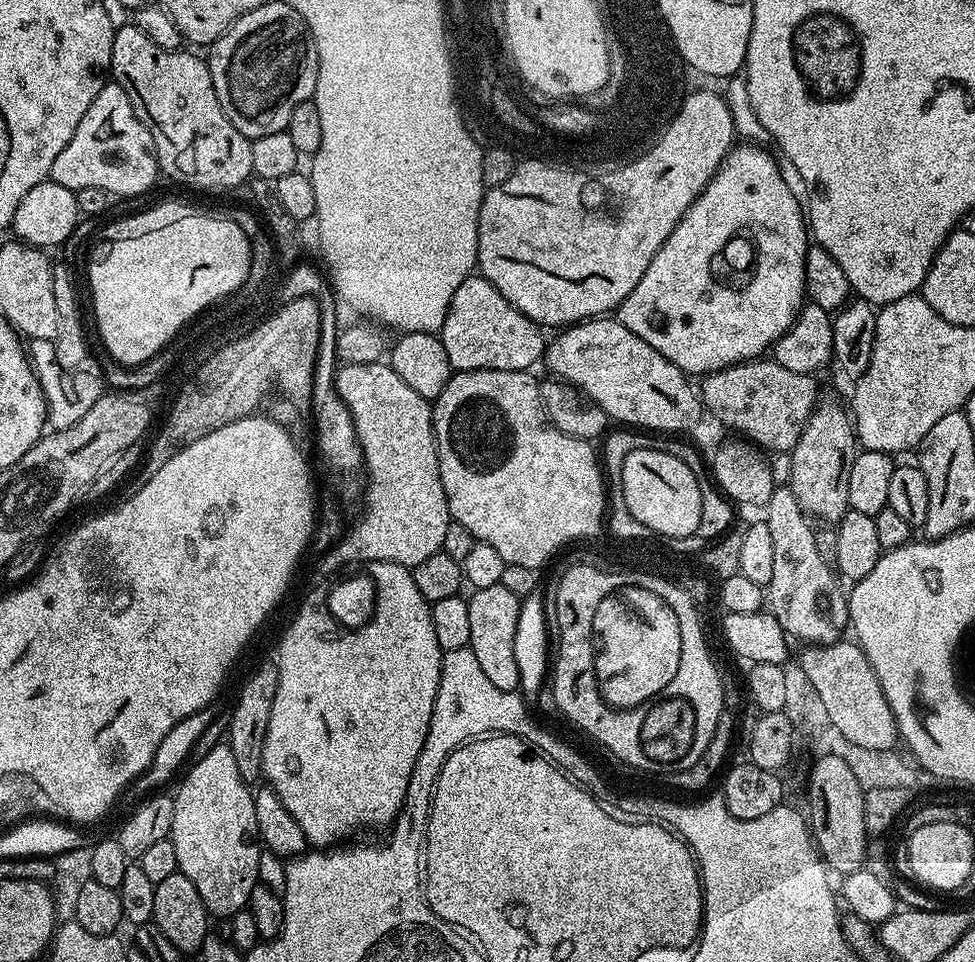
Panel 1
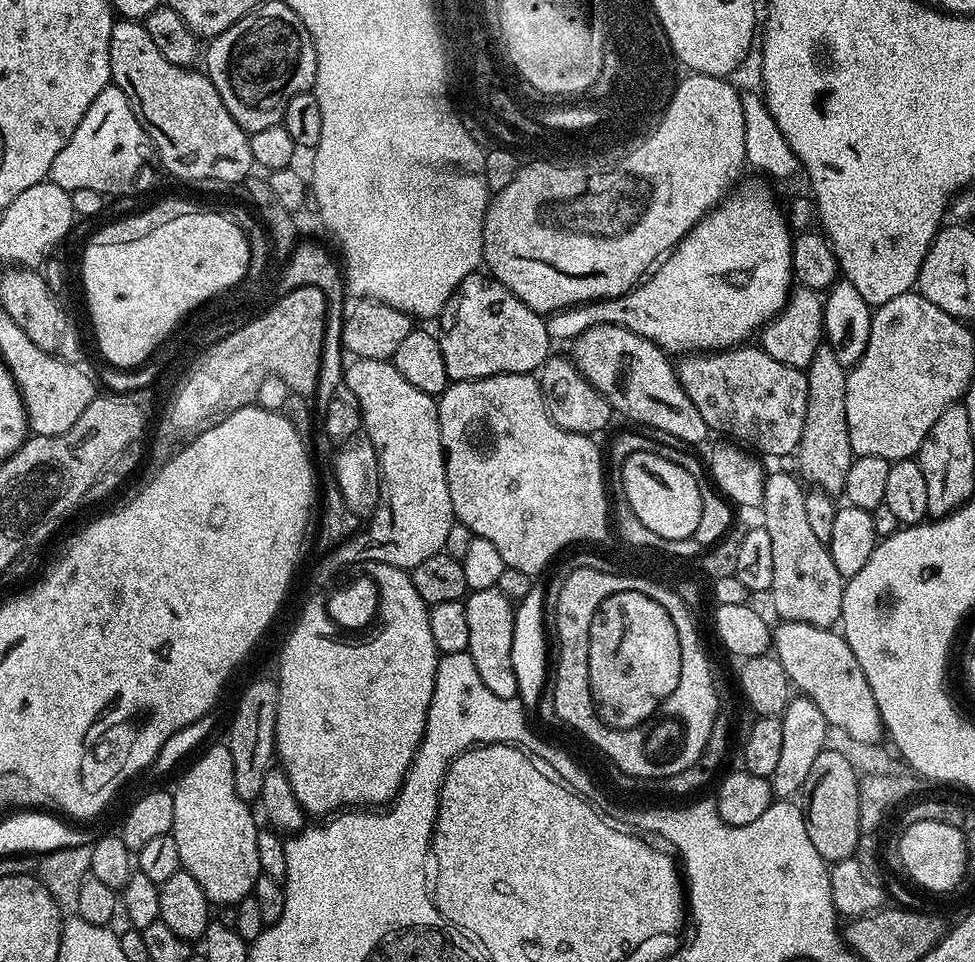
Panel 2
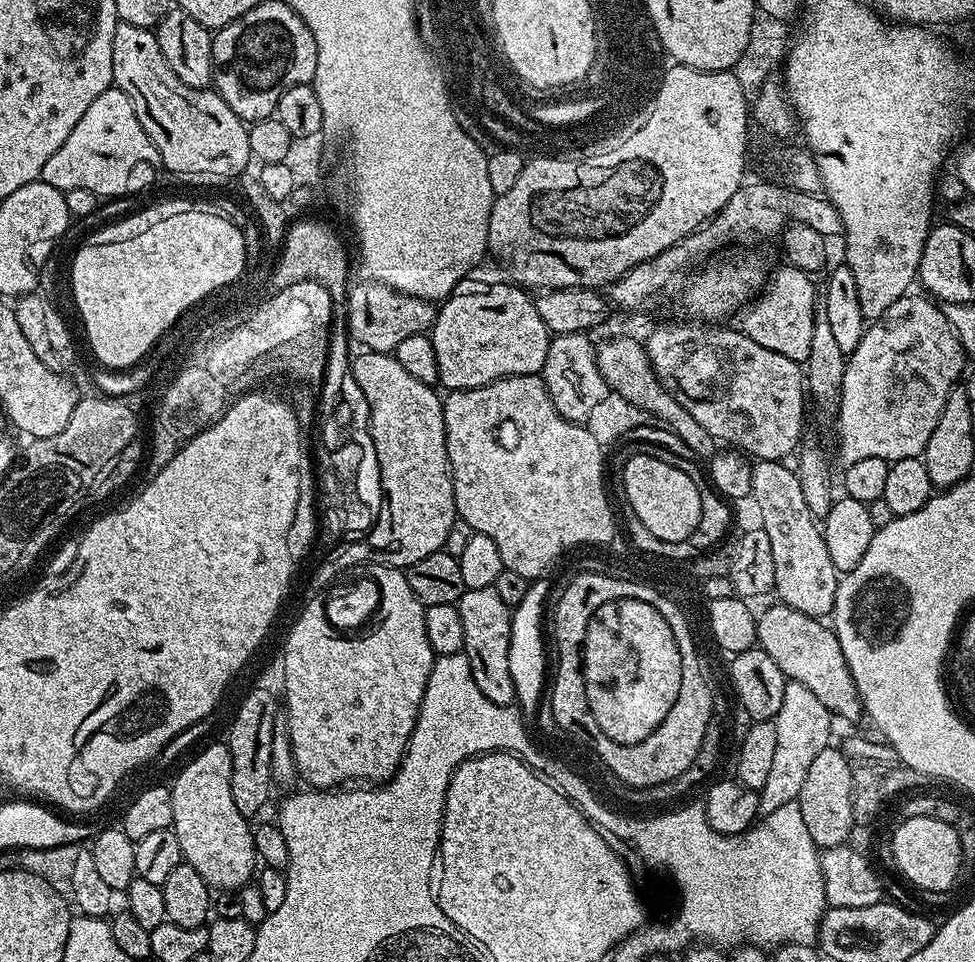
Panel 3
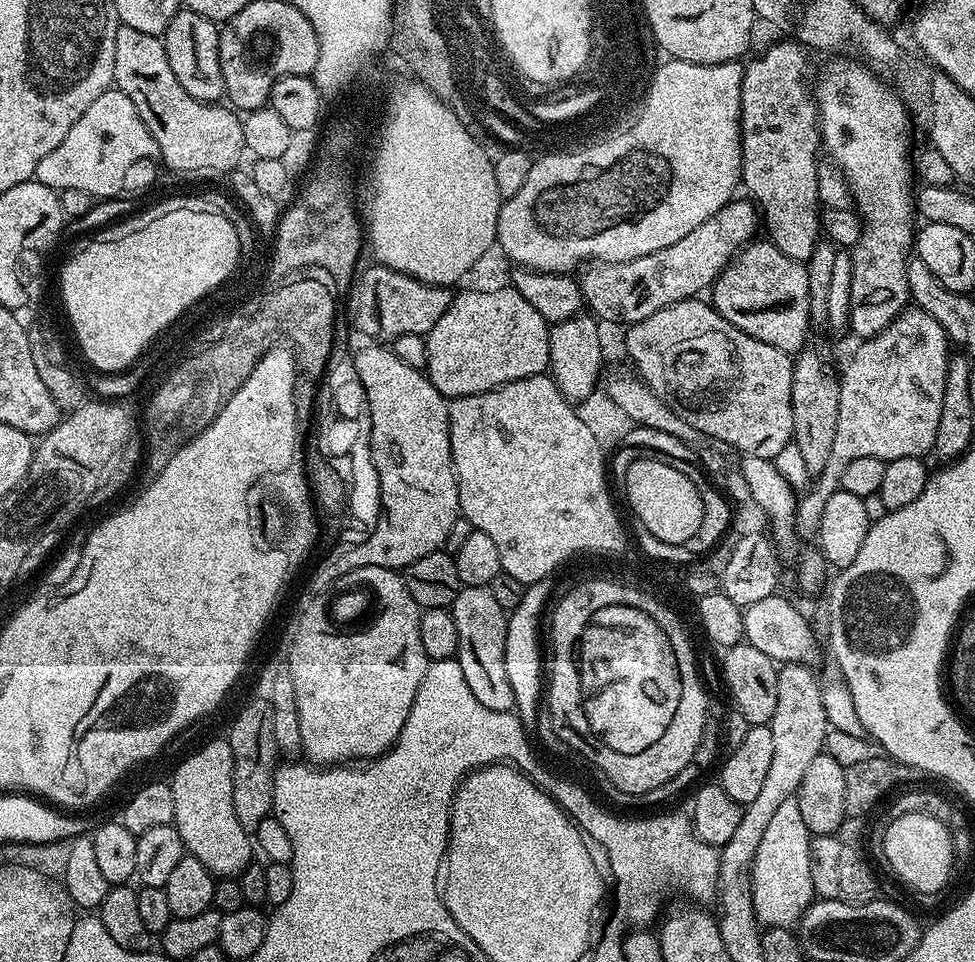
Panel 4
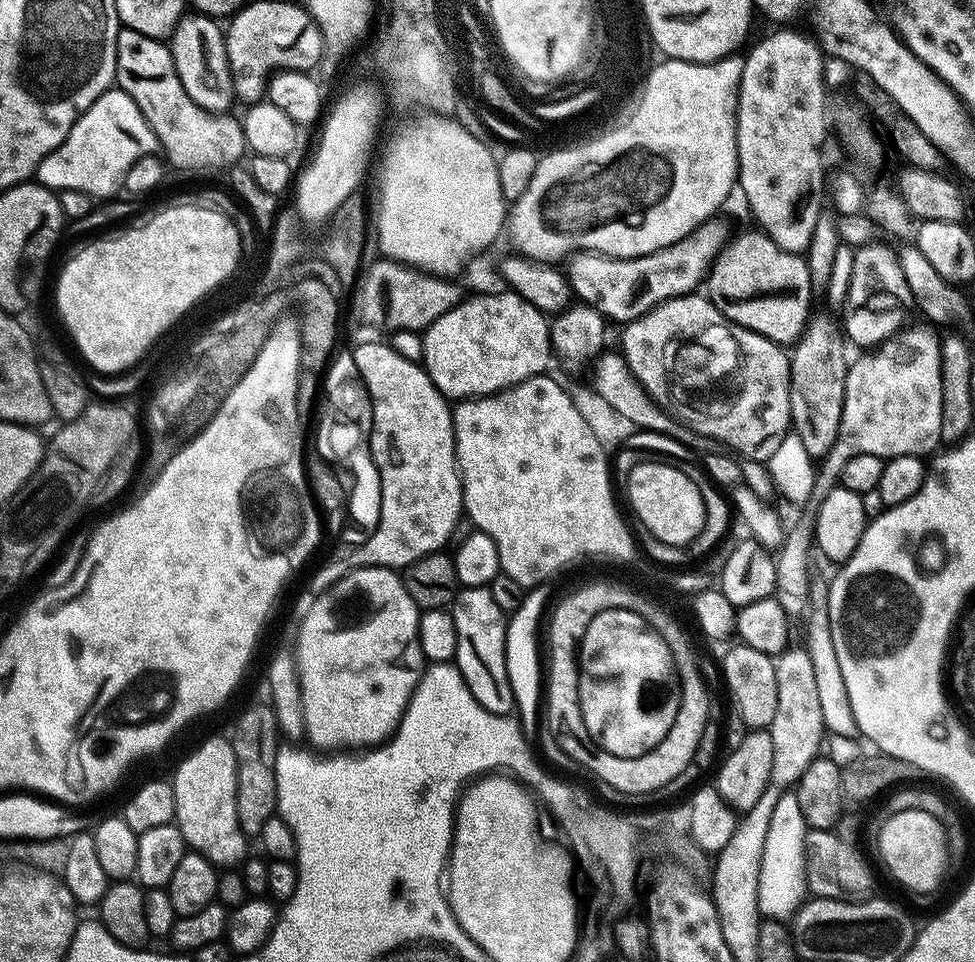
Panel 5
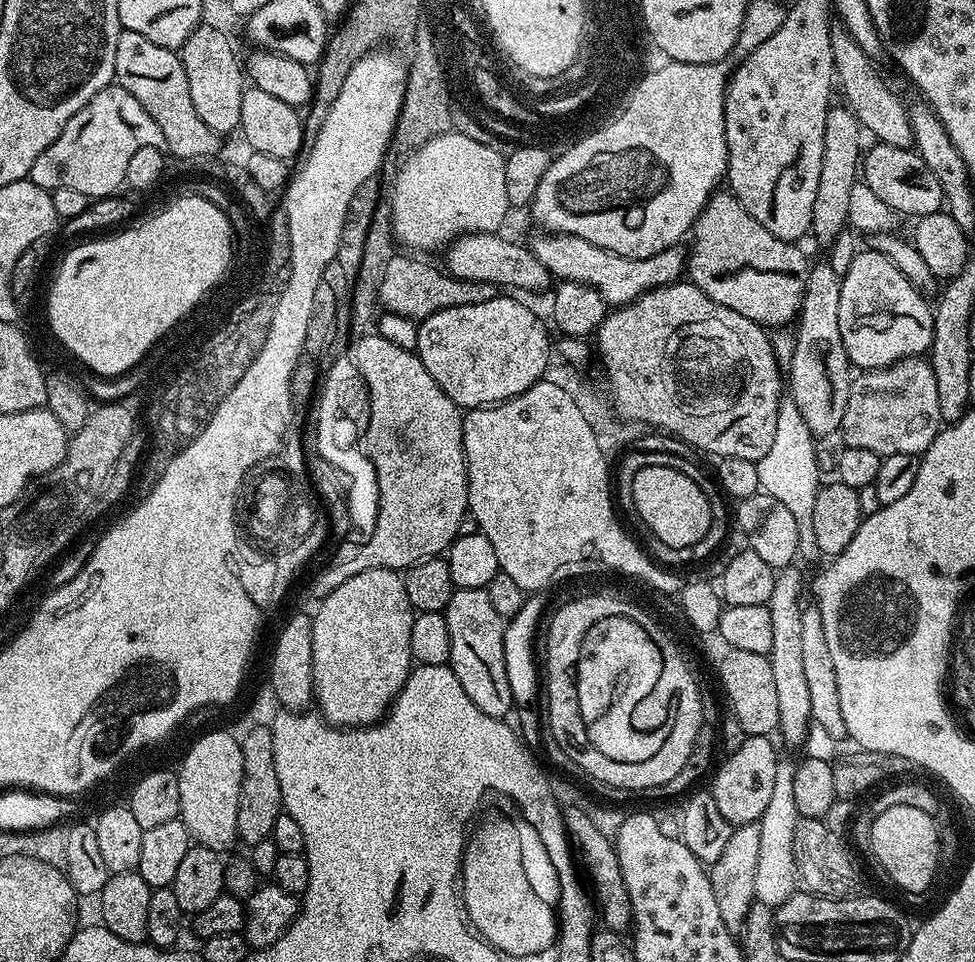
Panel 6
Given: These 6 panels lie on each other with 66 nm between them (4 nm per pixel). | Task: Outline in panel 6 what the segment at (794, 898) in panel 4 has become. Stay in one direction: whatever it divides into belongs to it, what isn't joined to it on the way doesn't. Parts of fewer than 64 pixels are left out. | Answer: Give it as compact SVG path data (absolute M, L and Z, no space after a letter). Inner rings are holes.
M777 767L774 778L774 794L770 806L766 806L764 815L758 823L762 832L762 847L758 849L758 878L756 879L756 899L762 904L779 906L786 903L797 891L796 859L794 858L794 830L796 823L802 819L798 806L794 806L793 769Z

